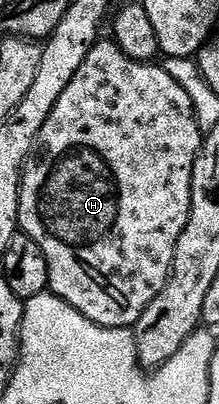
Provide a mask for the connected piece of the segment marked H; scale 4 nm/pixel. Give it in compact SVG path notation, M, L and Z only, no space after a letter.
M105 38L98 42L83 58L83 66L71 78L67 90L55 102L55 110L51 110L51 118L37 135L37 146L32 156L25 161L21 173L21 193L17 203L17 222L20 231L26 232L35 242L39 242L39 250L43 250L43 258L47 258L49 271L48 291L54 292L63 302L67 302L79 314L83 314L91 322L104 328L133 328L137 320L155 302L159 290L169 280L169 271L175 258L175 246L179 242L179 234L187 226L187 218L191 210L191 186L193 185L193 167L197 161L197 153L201 151L203 133L195 119L195 110L191 98L187 98L187 90L167 74L160 63L132 60L119 50L112 39Z

